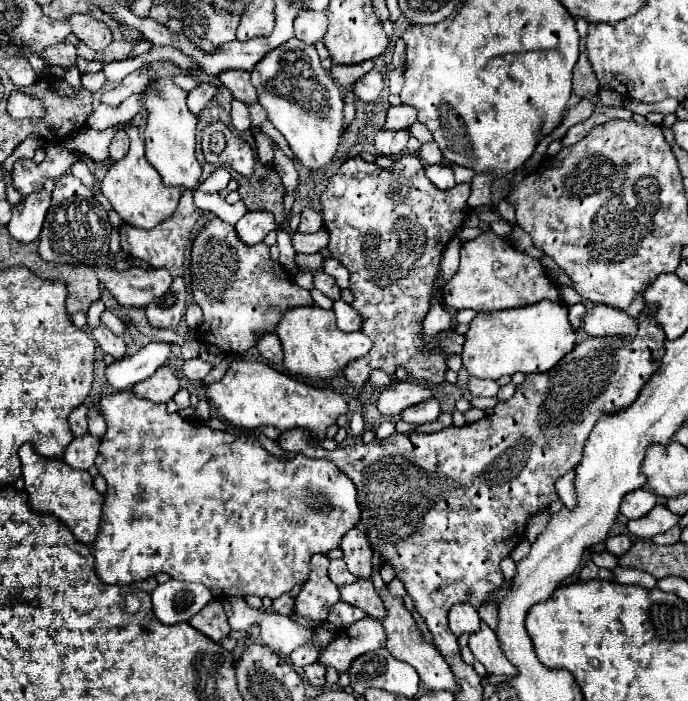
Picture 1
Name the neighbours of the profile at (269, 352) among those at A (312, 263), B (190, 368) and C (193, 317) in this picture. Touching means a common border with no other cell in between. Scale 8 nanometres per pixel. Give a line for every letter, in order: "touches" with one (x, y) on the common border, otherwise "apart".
A: apart
B: apart
C: apart

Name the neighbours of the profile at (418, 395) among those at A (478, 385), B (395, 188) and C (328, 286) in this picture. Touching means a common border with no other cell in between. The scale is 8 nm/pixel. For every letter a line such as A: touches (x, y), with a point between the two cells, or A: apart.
A: apart
B: touches (421, 381)
C: apart

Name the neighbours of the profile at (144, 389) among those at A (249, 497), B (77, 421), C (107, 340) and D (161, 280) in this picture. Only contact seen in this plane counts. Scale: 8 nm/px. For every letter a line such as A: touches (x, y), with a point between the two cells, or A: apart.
A: touches (145, 398)
B: apart
C: apart
D: apart

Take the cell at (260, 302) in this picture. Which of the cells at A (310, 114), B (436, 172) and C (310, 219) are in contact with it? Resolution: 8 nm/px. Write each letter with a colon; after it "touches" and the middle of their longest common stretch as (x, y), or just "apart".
A: apart
B: apart
C: apart

